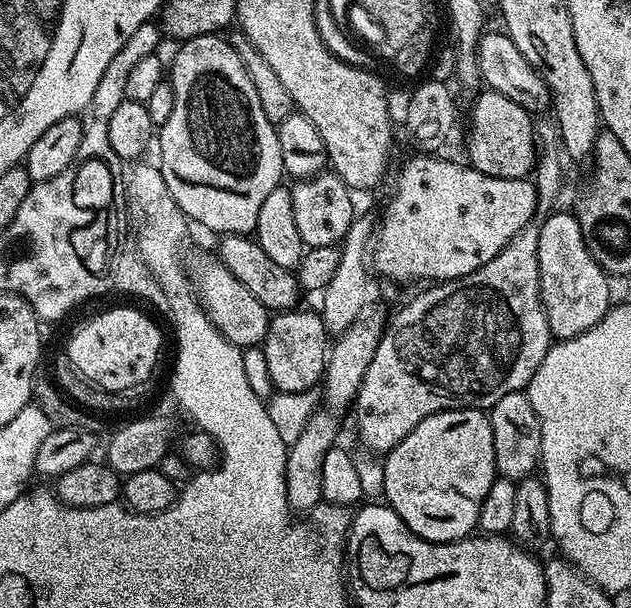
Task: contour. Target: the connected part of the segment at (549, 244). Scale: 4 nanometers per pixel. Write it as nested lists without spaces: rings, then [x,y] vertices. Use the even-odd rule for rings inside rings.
[[[553,212],[539,224],[539,286],[547,314],[549,334],[554,341],[570,340],[595,326],[609,313],[610,277],[595,262],[583,238],[576,215]]]

